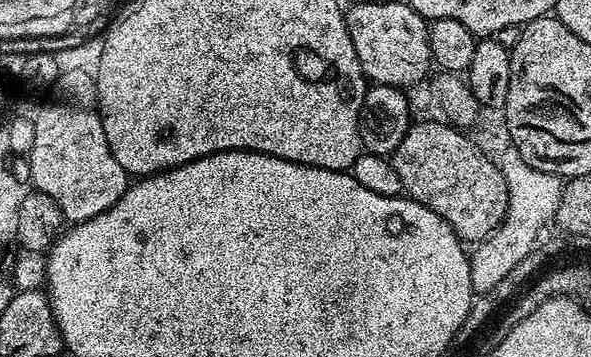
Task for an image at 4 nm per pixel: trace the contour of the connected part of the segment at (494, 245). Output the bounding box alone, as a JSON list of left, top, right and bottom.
[470,153,564,295]

